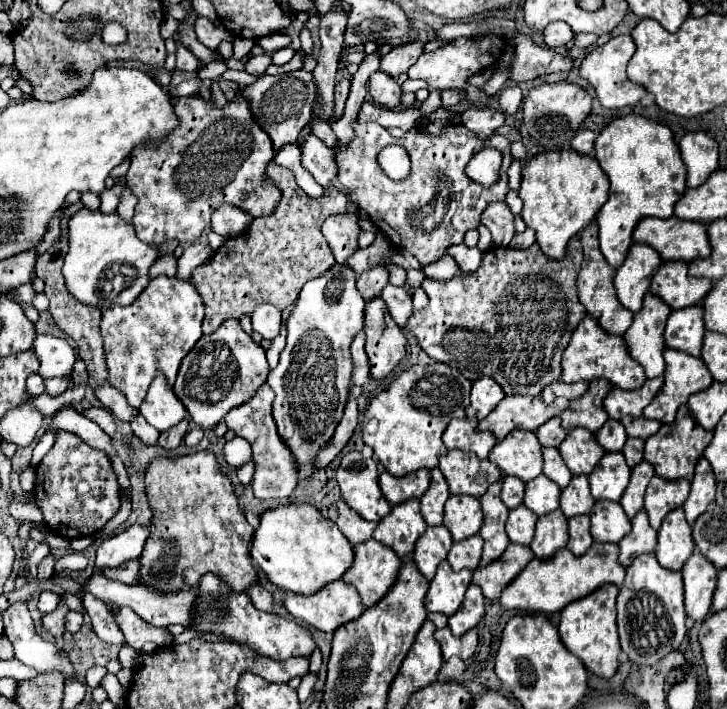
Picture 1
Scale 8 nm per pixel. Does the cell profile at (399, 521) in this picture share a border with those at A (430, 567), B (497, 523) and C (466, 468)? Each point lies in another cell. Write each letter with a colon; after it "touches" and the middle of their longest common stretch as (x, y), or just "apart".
A: touches (416, 541)
B: apart
C: apart

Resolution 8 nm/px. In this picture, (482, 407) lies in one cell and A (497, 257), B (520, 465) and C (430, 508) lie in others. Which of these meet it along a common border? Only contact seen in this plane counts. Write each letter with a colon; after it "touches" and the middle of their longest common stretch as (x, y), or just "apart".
A: touches (492, 379)
B: apart
C: apart

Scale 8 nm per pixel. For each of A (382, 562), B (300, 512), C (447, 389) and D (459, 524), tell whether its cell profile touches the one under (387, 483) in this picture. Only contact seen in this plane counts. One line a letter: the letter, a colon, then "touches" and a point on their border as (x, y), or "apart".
A: apart
B: apart
C: touches (407, 474)
D: apart

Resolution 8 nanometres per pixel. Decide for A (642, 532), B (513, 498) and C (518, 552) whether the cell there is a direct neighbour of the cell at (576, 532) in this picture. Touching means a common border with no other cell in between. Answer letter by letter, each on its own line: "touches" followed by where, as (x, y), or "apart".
A: apart
B: apart
C: apart

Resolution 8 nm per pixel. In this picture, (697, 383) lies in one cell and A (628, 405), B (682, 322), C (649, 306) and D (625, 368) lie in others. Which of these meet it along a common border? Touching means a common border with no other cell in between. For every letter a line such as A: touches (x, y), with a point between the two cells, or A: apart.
A: touches (655, 395)
B: touches (683, 351)
C: touches (664, 361)
D: apart

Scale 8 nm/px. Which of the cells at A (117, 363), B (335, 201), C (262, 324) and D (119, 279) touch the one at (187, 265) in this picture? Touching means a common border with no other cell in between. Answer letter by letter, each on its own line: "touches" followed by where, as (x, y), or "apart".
A: touches (182, 279)
B: touches (200, 265)
C: apart
D: apart

